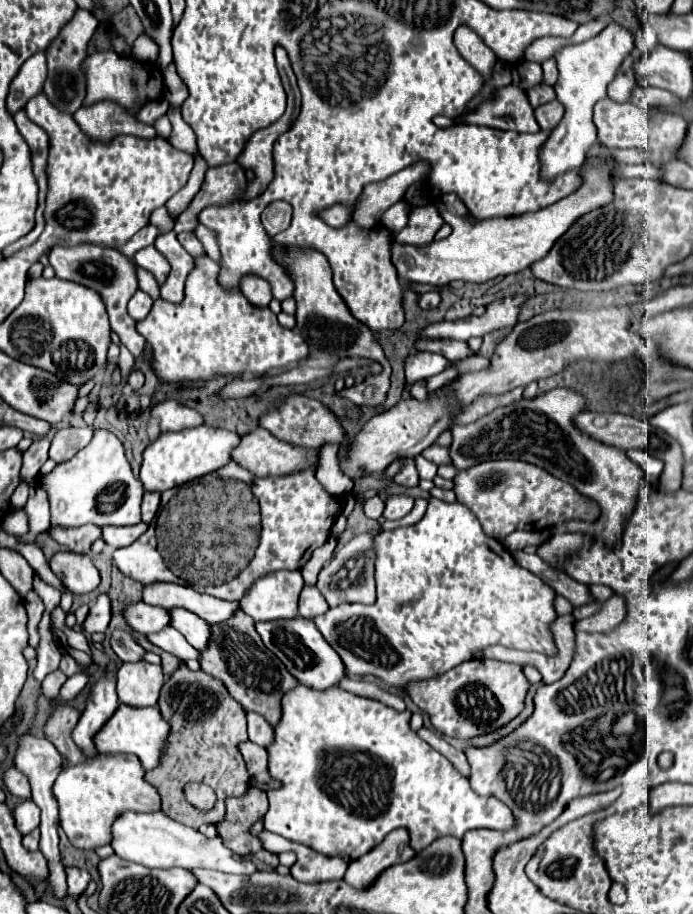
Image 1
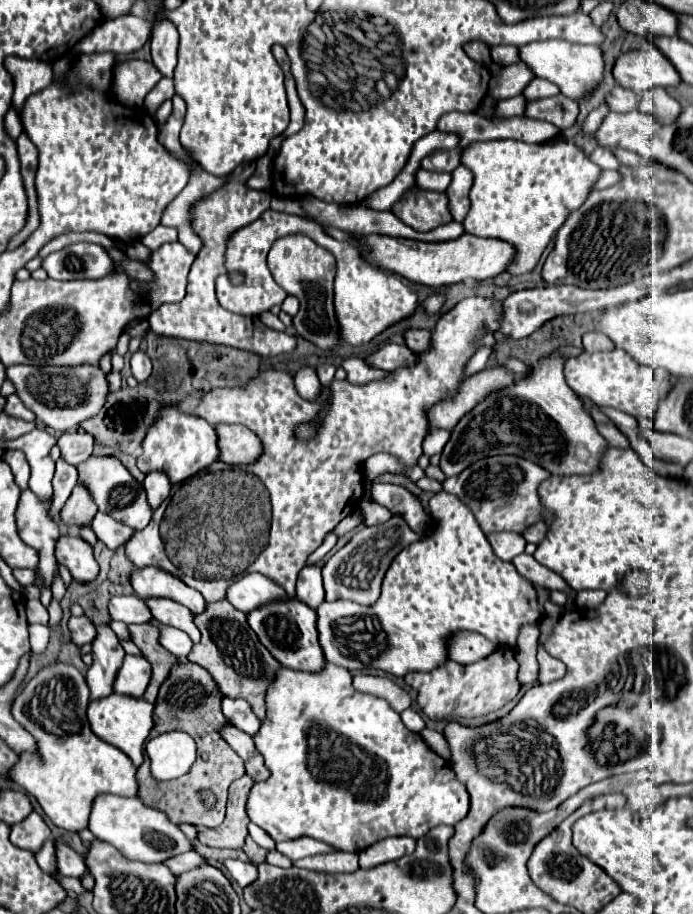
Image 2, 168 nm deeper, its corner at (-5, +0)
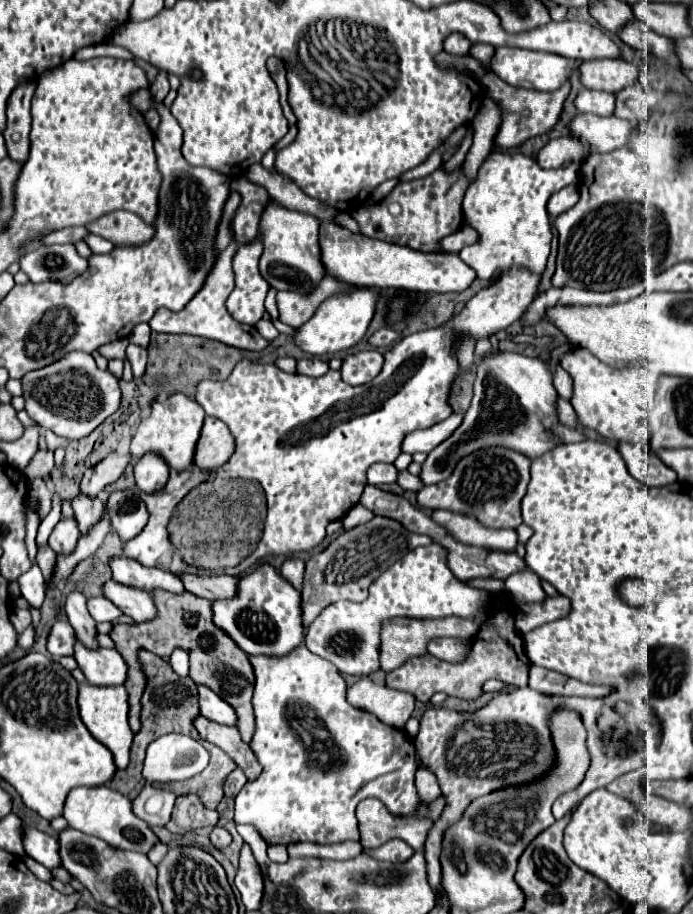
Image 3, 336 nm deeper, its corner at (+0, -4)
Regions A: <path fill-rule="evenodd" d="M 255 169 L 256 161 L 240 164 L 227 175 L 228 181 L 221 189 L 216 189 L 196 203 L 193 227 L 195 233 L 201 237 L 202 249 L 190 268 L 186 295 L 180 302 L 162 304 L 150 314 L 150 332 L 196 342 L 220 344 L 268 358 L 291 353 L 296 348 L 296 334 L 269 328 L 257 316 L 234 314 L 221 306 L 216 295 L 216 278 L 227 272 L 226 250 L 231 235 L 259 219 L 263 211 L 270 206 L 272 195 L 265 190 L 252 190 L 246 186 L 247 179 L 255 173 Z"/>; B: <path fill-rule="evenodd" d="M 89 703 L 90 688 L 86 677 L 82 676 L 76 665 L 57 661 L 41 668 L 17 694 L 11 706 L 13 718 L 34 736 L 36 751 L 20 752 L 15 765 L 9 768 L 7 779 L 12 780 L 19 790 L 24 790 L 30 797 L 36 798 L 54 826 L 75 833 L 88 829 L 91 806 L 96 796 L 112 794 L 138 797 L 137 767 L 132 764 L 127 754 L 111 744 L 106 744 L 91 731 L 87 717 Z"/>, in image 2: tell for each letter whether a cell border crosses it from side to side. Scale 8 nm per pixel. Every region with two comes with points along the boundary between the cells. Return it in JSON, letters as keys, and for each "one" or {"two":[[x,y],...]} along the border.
{"A":"one","B":"one"}

